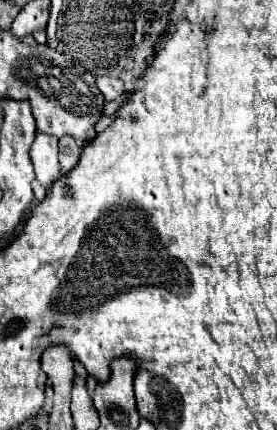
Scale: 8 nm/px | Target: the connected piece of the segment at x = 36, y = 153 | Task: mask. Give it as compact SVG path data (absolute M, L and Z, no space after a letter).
M38 133L30 149L30 159L36 171L36 179L44 187L50 187L56 179L64 175L58 163L58 137L54 135Z

